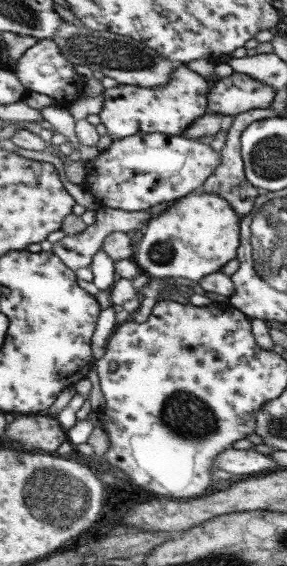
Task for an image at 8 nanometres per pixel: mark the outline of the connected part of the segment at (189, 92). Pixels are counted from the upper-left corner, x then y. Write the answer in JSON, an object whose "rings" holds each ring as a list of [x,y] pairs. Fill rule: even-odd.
{"rings":[[[185,64],[173,67],[168,78],[167,84],[153,88],[118,84],[115,88],[104,89],[101,92],[103,108],[98,115],[100,123],[105,127],[106,135],[111,140],[119,140],[138,133],[179,136],[185,128],[189,128],[195,120],[204,116],[209,83]]]}

